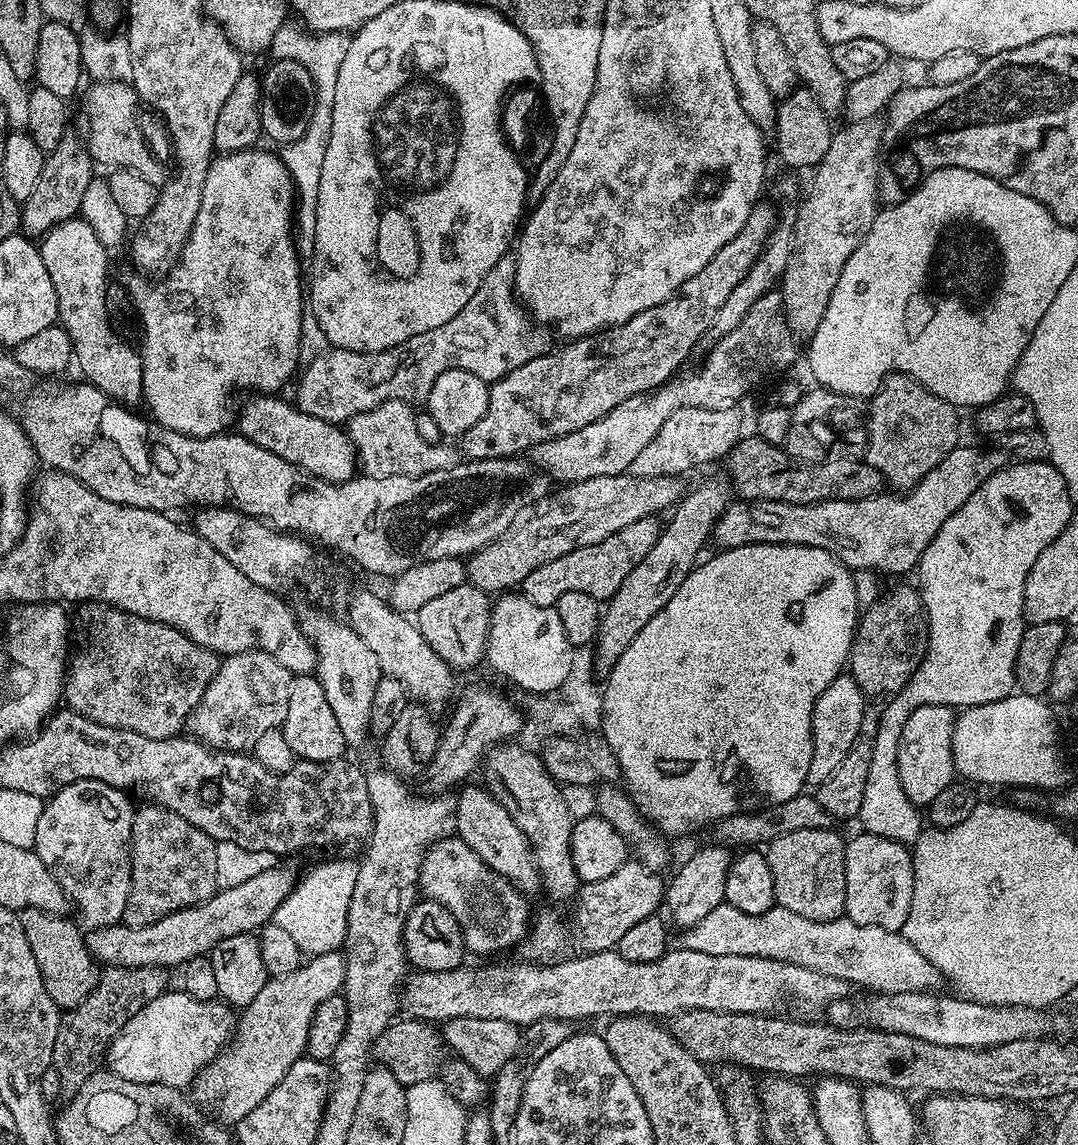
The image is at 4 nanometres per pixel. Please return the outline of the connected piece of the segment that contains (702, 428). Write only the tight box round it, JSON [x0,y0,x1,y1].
[630,407,742,476]

